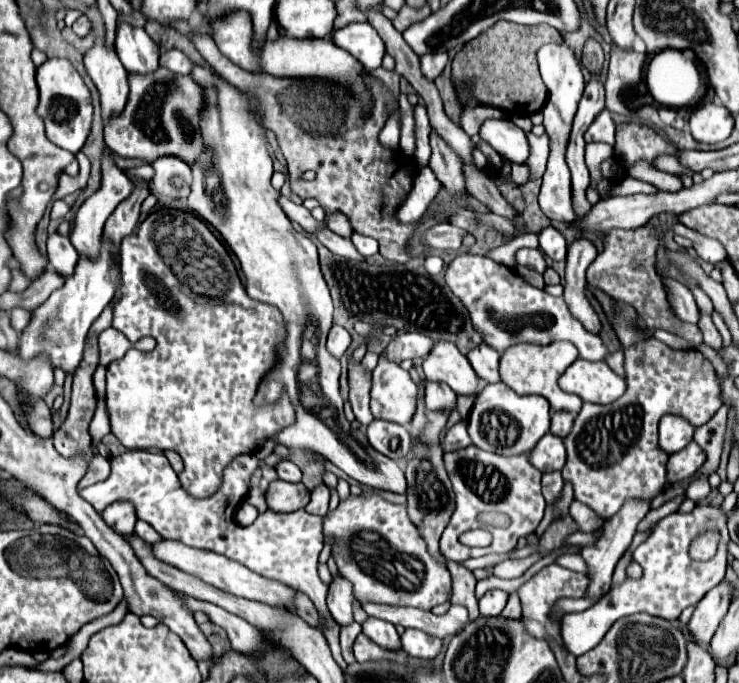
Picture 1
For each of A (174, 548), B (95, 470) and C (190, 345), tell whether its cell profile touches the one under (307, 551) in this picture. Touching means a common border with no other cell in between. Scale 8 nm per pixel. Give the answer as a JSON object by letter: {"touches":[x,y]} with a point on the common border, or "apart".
{"A":{"touches":[233,560]},"B":{"touches":[99,481]},"C":{"touches":[221,483]}}

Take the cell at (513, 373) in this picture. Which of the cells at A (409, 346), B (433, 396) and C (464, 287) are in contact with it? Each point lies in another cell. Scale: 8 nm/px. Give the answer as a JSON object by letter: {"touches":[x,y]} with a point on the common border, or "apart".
{"A":"apart","B":"apart","C":{"touches":[544,345]}}

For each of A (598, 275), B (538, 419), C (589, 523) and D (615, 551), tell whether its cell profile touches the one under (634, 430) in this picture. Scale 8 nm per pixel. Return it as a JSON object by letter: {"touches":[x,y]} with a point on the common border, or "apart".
{"A":{"touches":[636,313]},"B":"apart","C":{"touches":[590,508]},"D":{"touches":[624,504]}}

